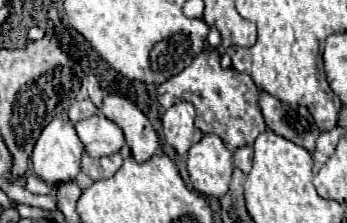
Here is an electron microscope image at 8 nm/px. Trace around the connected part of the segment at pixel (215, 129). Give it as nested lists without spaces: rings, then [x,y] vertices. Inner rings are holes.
[[[203,49],[179,75],[169,77],[155,87],[155,97],[163,109],[169,109],[177,101],[193,103],[197,109],[195,127],[203,133],[217,135],[229,151],[243,145],[253,145],[257,135],[267,129],[261,111],[257,109],[257,93],[259,89],[247,73],[239,73],[231,67],[221,69],[217,49]]]

